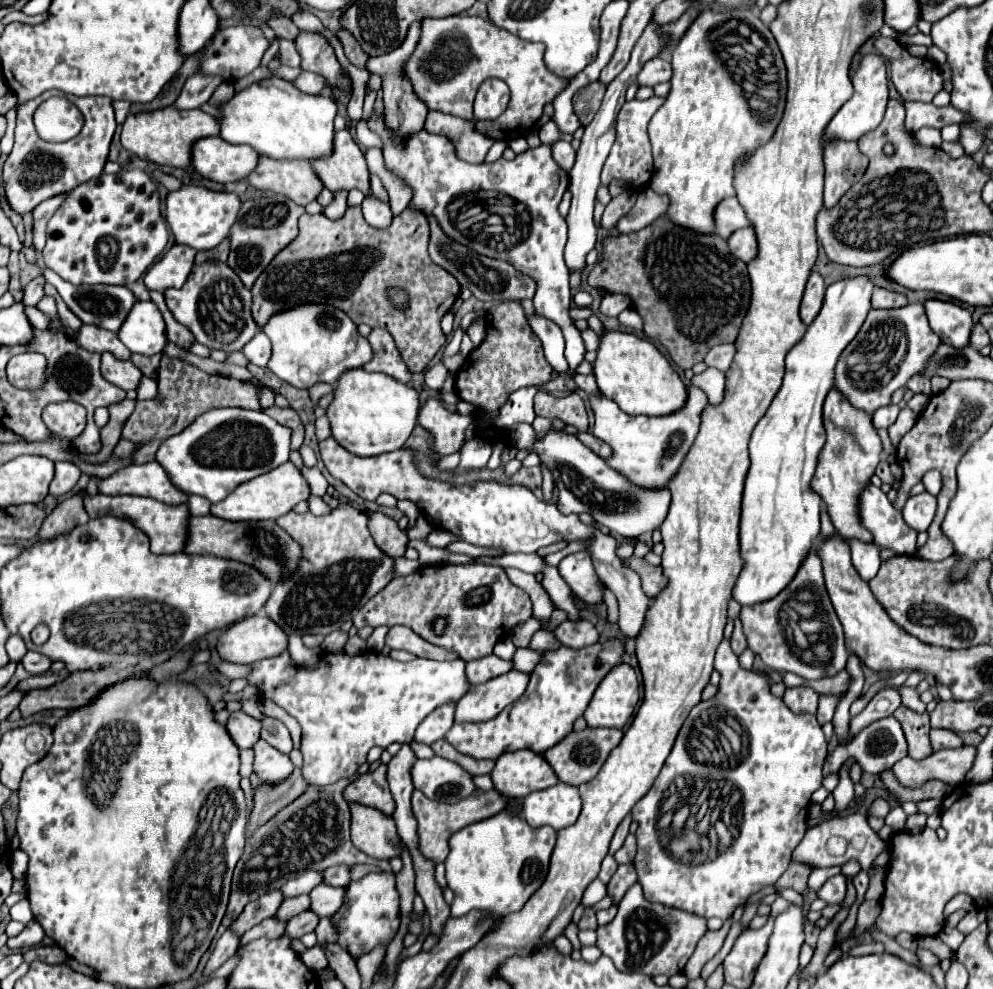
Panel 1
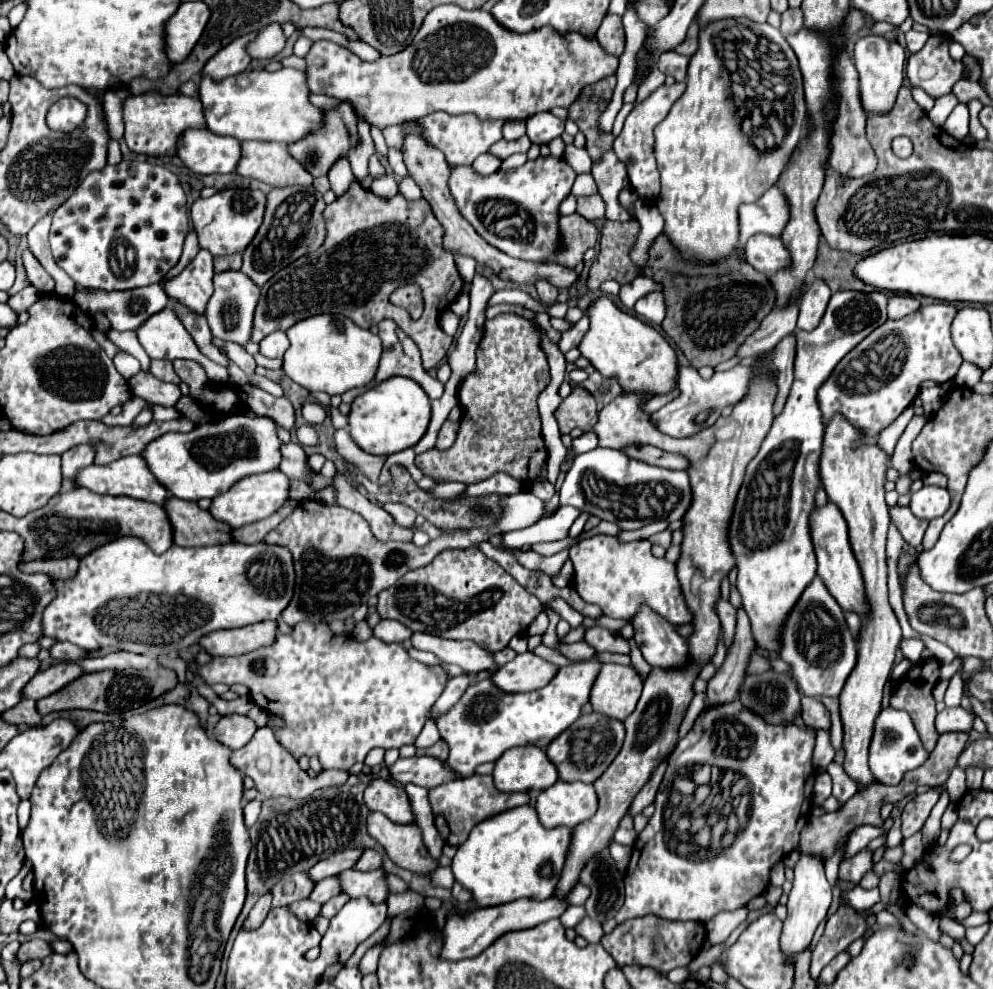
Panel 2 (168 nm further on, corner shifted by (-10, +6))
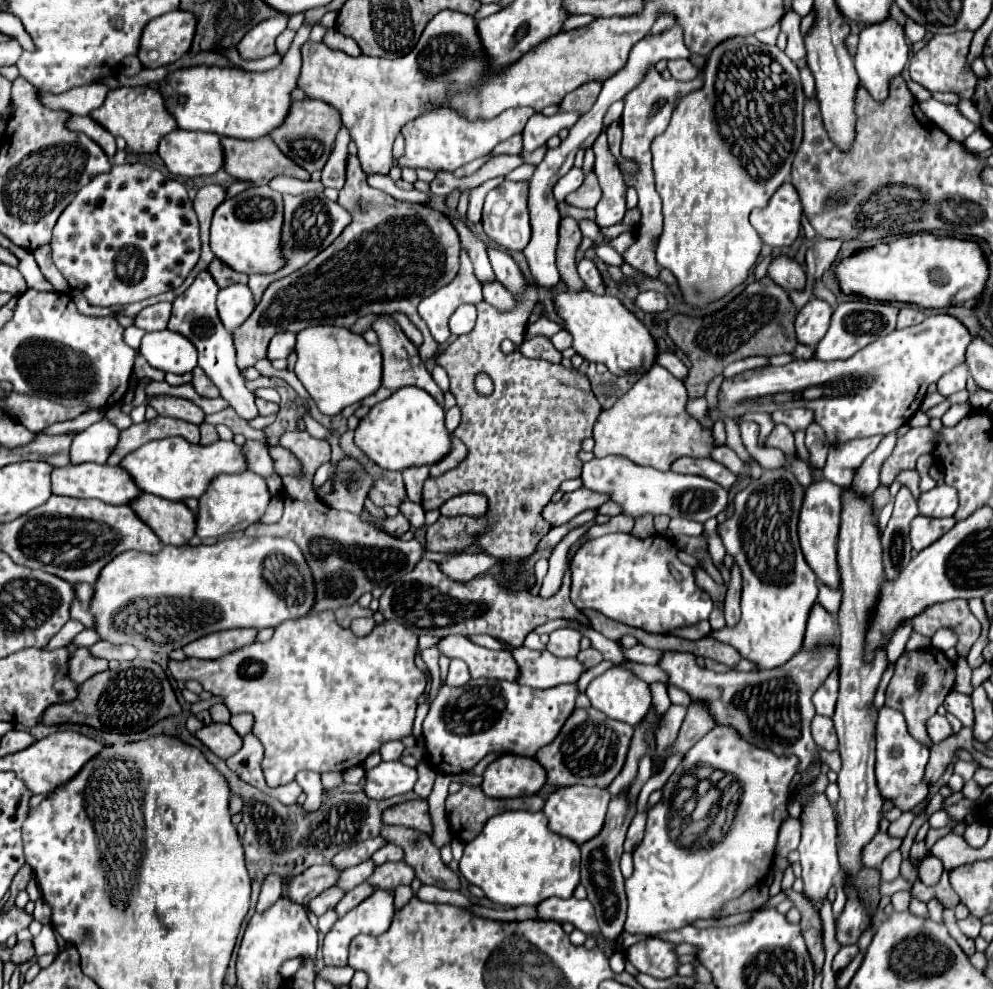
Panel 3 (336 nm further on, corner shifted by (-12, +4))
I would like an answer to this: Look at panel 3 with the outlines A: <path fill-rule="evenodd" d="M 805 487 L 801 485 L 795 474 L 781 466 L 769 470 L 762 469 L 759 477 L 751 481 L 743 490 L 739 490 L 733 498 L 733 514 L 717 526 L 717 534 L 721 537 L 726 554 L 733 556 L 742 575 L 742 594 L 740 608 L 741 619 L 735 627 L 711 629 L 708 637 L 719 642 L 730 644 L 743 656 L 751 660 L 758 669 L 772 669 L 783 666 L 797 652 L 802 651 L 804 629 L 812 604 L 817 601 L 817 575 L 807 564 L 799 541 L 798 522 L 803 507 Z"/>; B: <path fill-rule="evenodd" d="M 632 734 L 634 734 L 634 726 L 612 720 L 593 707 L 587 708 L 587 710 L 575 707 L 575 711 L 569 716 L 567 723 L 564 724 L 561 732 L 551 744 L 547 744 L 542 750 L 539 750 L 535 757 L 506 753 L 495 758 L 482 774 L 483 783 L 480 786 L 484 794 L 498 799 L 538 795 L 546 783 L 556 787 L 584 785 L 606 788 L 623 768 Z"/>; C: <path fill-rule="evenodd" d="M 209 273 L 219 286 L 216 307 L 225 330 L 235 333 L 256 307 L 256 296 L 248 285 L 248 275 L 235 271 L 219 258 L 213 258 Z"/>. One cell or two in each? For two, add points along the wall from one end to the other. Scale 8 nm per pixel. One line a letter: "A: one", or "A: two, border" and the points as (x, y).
A: one
B: two, border (533, 757), (542, 765), (546, 772), (547, 782)
C: two, border (247, 283), (233, 282), (220, 288)

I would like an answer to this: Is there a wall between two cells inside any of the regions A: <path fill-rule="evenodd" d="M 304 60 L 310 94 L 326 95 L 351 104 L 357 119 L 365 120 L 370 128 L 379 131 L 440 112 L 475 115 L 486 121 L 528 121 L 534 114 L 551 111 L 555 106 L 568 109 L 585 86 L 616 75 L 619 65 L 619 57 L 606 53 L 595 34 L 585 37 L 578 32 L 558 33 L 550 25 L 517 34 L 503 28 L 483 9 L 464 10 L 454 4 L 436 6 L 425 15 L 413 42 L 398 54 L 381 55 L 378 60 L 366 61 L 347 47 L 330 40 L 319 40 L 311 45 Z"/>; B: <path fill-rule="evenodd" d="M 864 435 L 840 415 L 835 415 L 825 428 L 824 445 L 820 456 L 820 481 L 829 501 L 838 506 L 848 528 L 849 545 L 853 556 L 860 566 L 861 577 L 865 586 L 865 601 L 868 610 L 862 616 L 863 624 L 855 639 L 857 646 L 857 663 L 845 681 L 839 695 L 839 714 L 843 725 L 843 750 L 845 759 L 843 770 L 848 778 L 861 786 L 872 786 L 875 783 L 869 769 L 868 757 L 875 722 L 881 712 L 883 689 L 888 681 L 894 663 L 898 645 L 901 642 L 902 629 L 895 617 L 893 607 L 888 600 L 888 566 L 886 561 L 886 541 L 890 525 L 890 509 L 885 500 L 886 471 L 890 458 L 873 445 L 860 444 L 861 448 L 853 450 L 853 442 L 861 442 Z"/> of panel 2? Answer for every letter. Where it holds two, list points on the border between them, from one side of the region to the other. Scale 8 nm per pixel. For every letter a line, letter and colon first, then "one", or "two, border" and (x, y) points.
A: one
B: one

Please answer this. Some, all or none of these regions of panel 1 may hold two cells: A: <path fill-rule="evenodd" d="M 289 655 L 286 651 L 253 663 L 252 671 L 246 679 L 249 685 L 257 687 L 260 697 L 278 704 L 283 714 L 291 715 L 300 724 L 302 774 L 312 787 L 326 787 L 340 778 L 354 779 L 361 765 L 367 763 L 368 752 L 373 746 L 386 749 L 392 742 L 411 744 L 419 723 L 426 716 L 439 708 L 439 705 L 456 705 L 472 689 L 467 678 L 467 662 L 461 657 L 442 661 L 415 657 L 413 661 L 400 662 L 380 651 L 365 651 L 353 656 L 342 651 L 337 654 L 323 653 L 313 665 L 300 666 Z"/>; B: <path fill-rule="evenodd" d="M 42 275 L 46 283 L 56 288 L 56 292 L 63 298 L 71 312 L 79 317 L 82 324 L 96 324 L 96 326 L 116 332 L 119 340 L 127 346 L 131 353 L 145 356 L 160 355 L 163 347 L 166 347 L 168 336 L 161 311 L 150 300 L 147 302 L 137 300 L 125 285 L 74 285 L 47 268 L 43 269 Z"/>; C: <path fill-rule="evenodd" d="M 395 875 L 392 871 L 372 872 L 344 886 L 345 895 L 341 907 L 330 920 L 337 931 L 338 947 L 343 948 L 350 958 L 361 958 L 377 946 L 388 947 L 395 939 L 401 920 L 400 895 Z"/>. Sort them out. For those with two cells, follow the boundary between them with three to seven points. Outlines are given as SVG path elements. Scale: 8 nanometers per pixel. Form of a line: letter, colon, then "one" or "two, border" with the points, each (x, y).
A: one
B: two, border (136, 299), (126, 313), (116, 333)
C: one

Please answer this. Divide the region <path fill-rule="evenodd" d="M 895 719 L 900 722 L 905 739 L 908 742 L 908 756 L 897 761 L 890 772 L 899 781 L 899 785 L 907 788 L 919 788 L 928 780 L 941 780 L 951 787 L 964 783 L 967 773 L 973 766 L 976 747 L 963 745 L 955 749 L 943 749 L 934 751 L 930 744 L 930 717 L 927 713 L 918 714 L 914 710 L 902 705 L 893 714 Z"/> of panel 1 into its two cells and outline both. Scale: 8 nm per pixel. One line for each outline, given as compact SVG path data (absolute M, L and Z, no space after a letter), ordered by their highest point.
M902 705L895 710L893 716L900 722L911 759L922 760L934 752L930 744L931 725L927 713L918 714Z
M963 745L955 749L934 751L922 760L905 756L897 761L890 772L907 788L919 788L928 780L941 780L951 787L964 783L967 773L973 766L976 747Z

